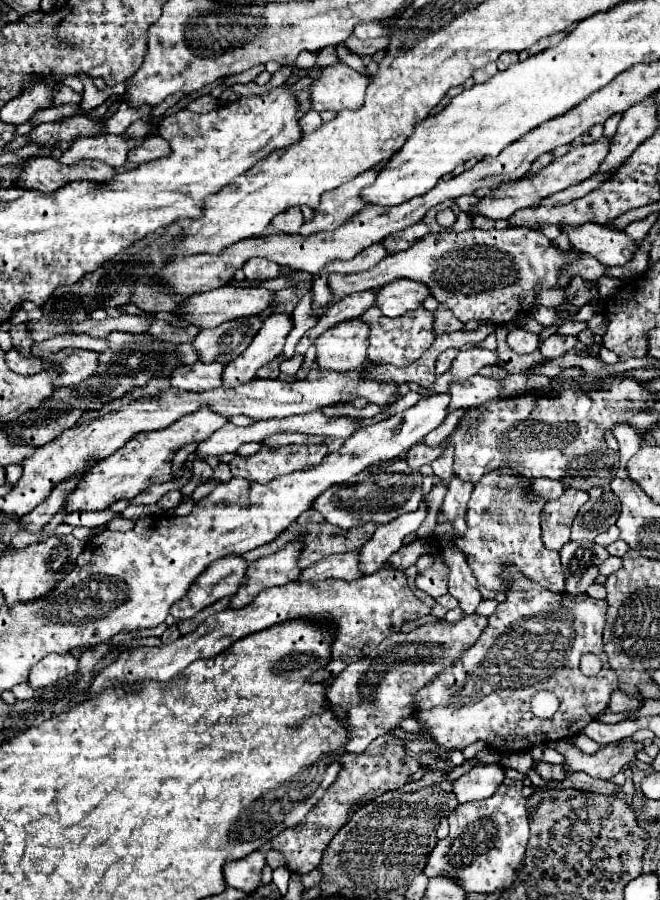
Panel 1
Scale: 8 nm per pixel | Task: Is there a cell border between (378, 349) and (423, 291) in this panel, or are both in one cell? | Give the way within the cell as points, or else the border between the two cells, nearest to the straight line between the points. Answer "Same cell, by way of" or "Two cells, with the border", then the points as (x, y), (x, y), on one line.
Two cells, with the border (375, 305), (381, 309), (385, 316), (390, 316), (391, 318), (404, 316), (424, 307)

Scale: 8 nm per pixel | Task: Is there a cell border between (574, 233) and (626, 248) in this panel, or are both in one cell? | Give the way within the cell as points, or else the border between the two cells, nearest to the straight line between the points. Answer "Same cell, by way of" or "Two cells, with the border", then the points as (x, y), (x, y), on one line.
Same cell, by way of (616, 247), (626, 247)

